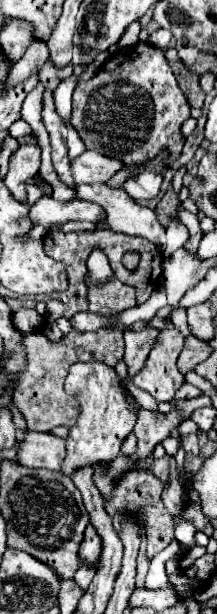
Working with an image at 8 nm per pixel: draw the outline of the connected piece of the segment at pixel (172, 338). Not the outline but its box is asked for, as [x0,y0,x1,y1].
[134,318,184,402]

